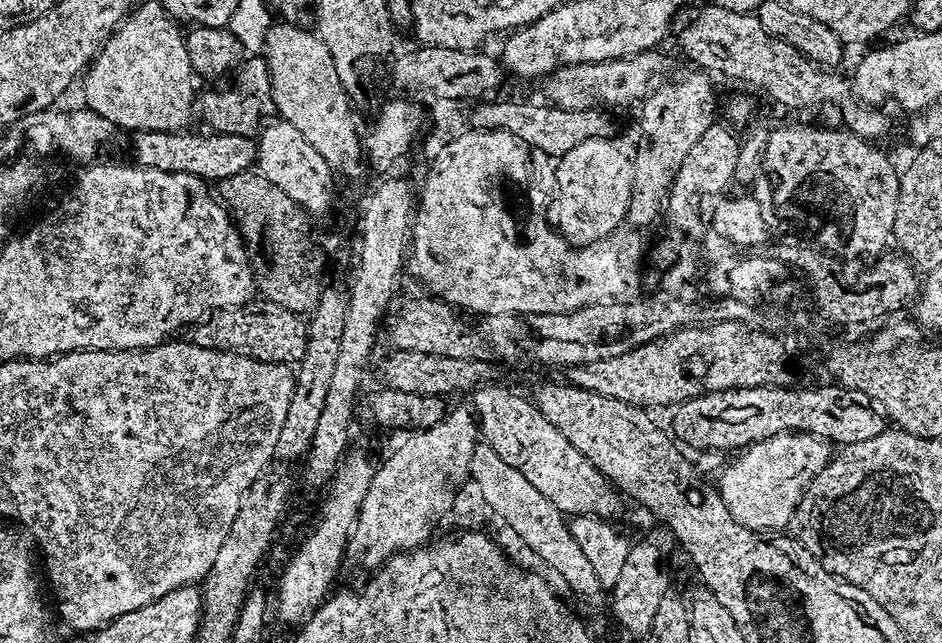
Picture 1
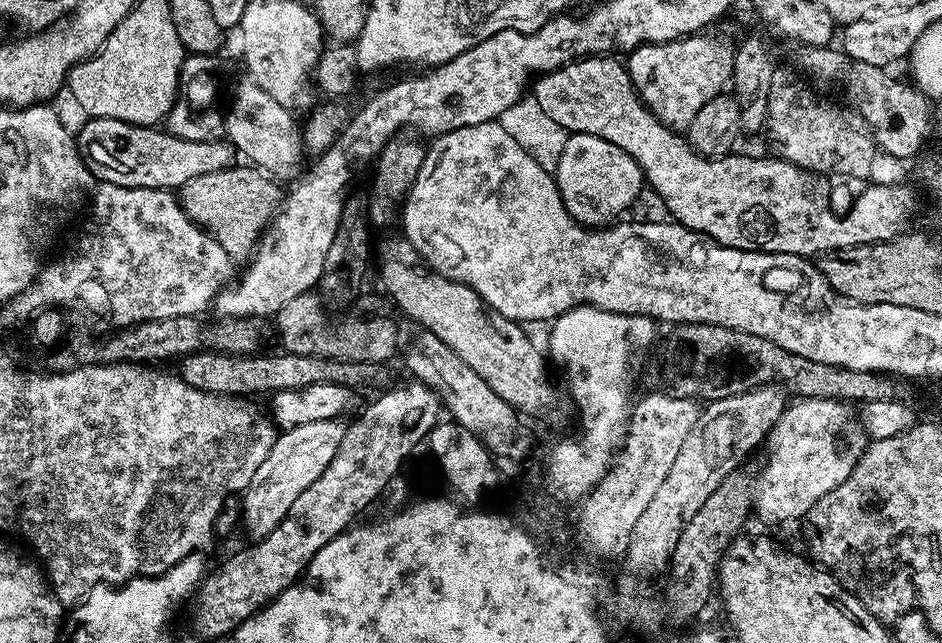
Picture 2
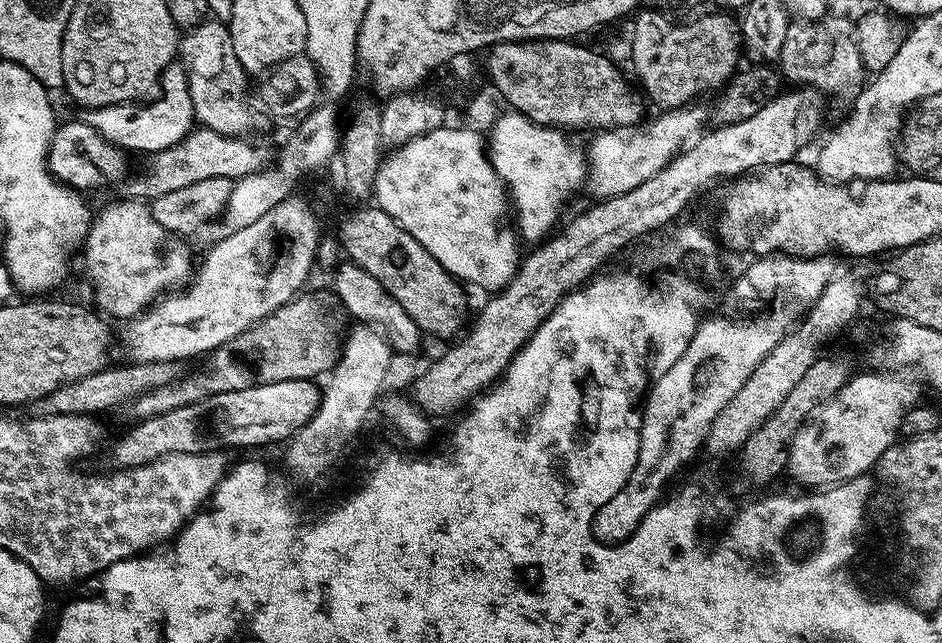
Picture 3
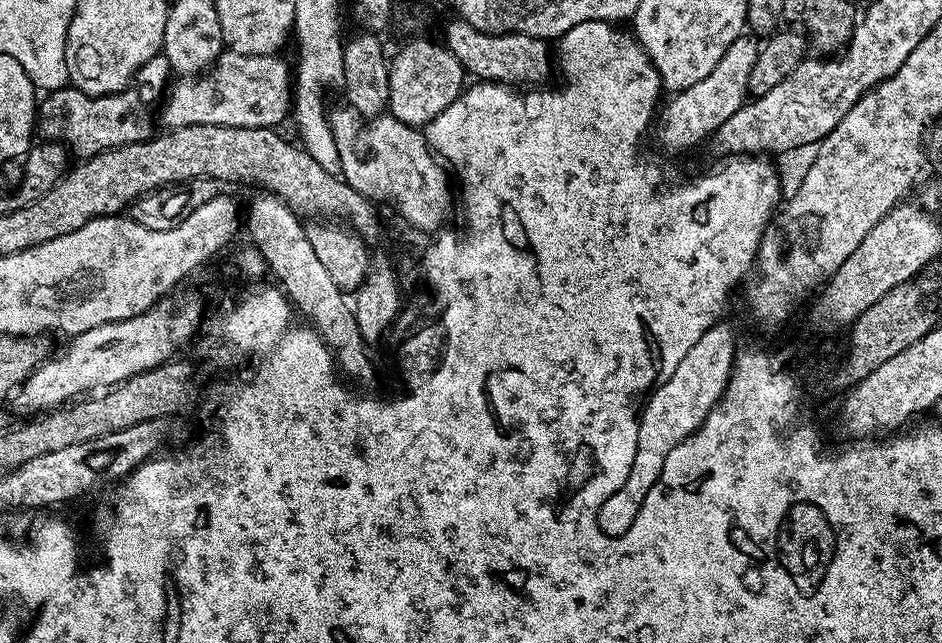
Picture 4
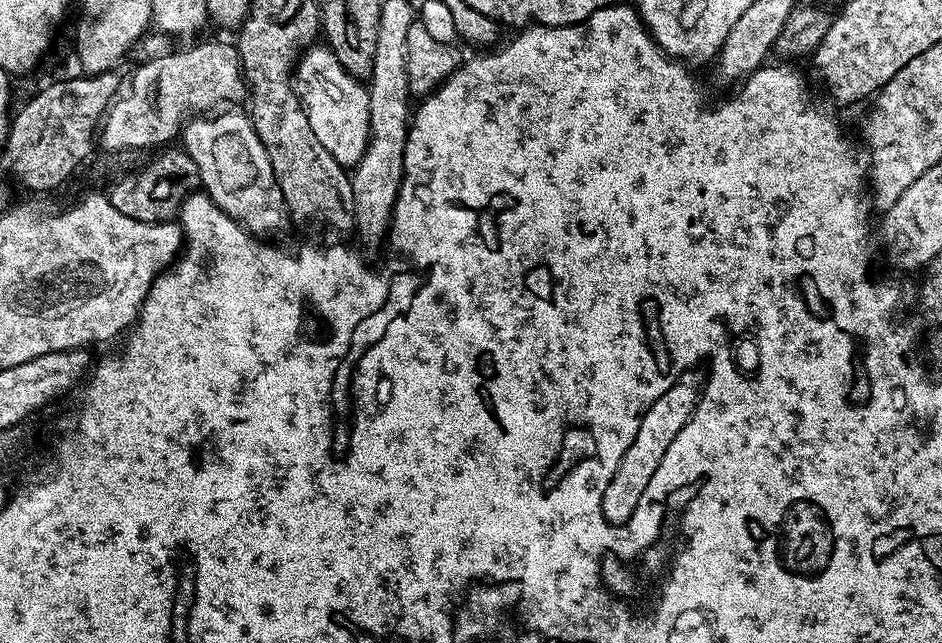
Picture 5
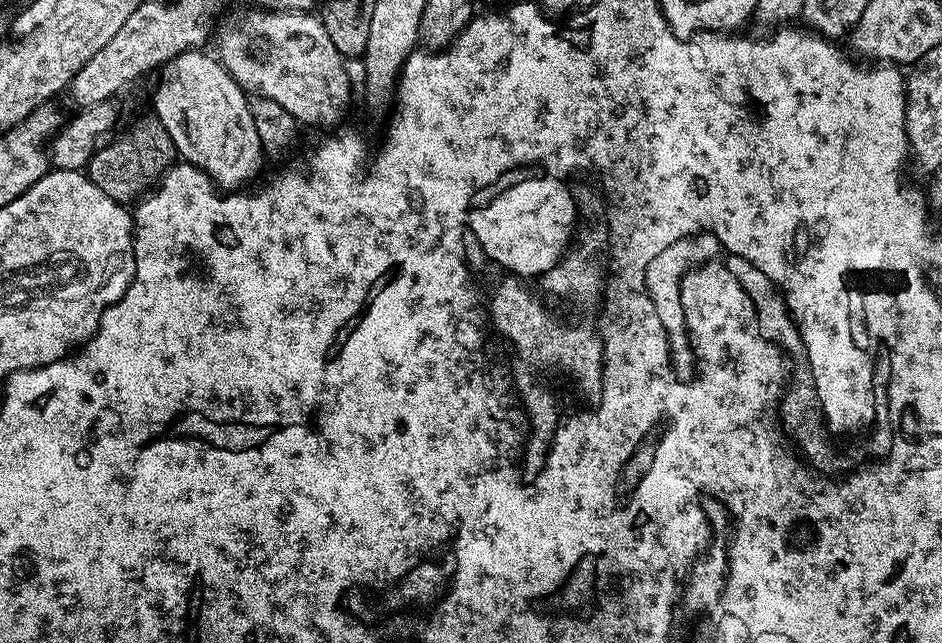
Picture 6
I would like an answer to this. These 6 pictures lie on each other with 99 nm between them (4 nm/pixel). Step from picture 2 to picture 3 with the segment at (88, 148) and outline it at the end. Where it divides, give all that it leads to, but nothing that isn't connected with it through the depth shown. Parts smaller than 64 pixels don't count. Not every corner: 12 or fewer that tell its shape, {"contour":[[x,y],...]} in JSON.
{"contour":[[83,120],[61,123],[48,171],[77,190],[118,181],[127,153]]}

